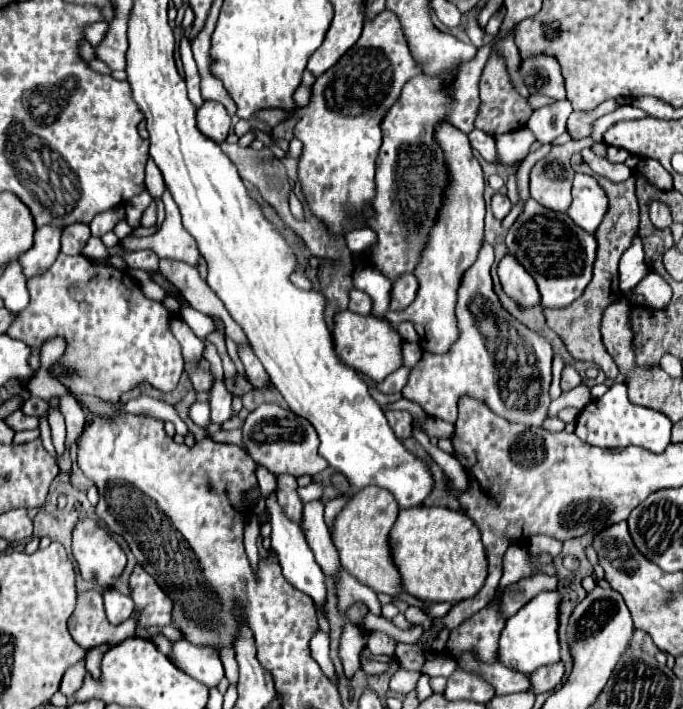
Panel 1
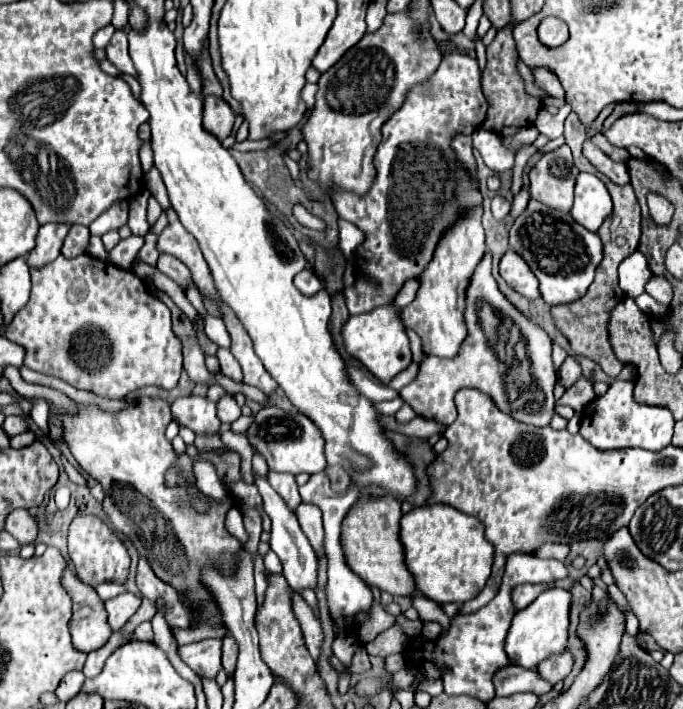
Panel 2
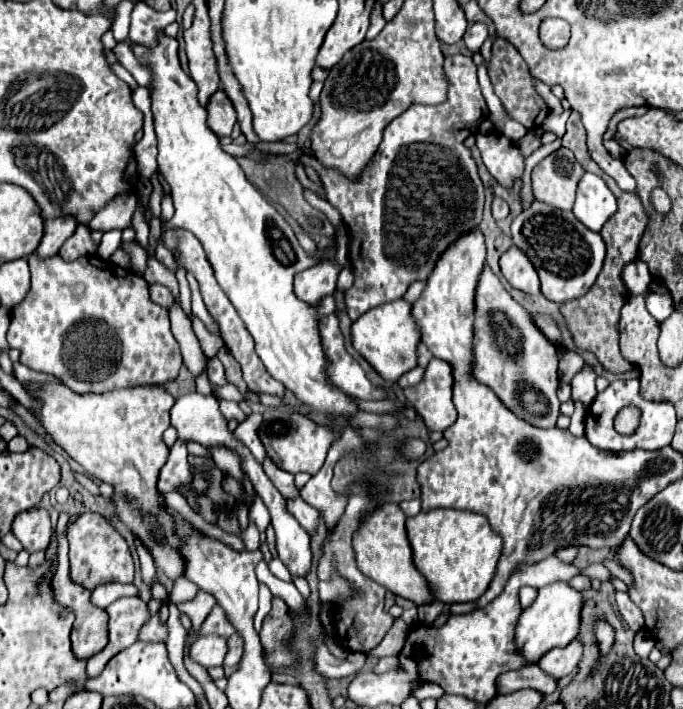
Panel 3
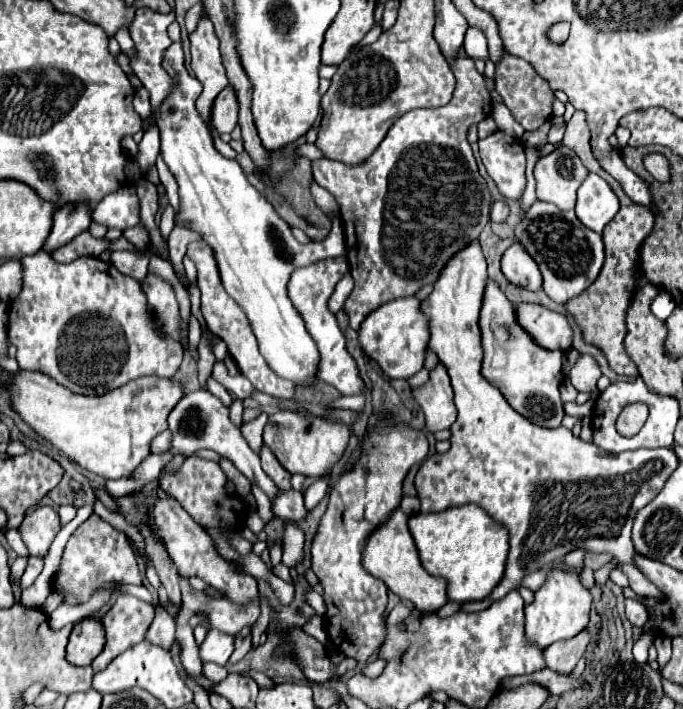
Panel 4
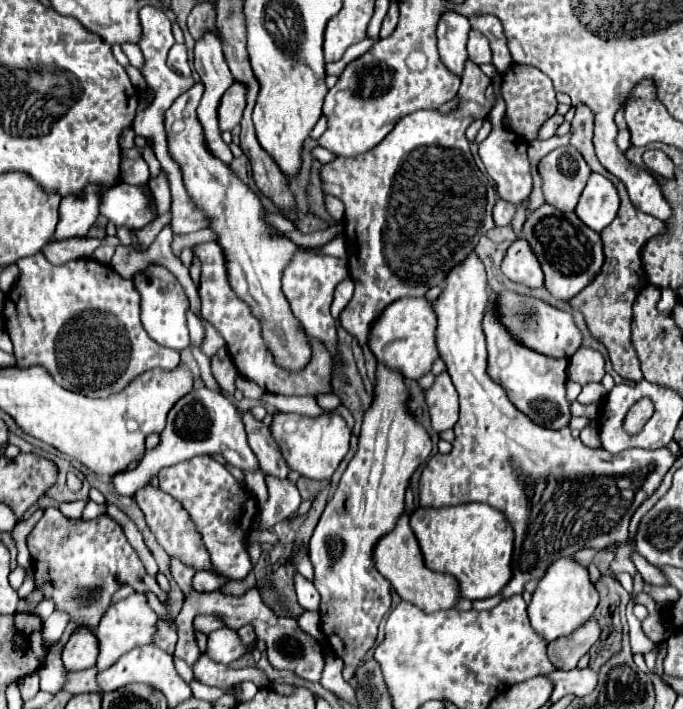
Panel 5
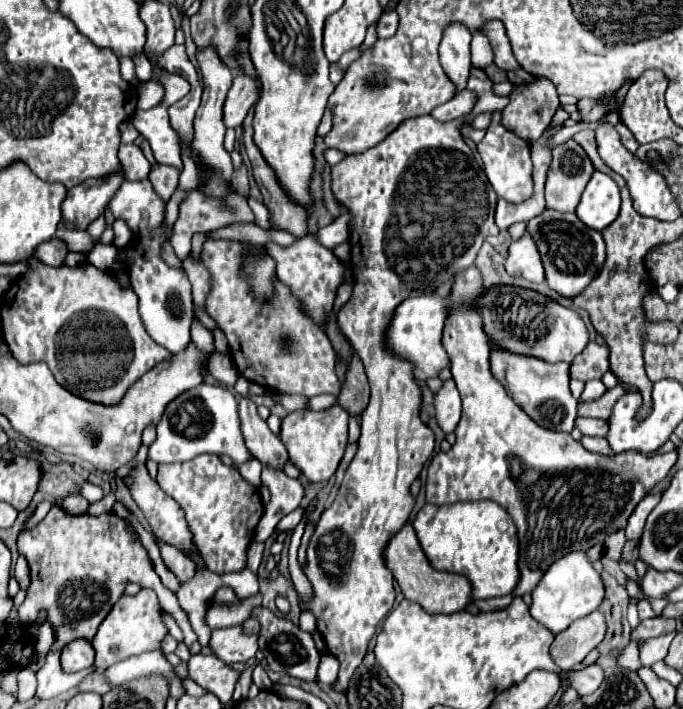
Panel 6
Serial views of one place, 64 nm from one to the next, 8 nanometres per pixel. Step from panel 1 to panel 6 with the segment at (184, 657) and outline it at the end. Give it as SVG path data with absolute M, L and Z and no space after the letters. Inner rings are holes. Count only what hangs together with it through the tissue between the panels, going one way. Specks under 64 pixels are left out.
M230 626L213 630L209 647L220 660L232 665L234 662L246 662L256 656L258 634L246 634L242 626Z

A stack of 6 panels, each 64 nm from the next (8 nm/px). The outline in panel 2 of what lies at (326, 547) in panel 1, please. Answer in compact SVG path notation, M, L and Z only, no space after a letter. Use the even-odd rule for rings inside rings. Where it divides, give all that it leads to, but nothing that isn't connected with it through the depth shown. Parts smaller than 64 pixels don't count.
M300 502L298 508L296 508L296 516L298 516L298 522L300 522L304 534L308 536L312 548L316 552L320 552L322 542L324 542L324 528L322 528L322 512L320 512L320 508L314 506L314 504Z

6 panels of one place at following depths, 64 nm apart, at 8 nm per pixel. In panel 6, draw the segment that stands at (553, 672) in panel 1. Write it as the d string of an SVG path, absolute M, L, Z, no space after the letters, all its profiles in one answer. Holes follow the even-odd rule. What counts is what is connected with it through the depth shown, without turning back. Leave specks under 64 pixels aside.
M600 610L572 622L570 628L560 632L550 648L552 660L560 670L568 670L582 662L606 636L606 620Z

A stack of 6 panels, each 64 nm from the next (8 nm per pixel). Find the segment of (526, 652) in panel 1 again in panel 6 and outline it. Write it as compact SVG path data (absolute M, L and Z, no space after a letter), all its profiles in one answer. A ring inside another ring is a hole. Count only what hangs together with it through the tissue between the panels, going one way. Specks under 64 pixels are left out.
M570 552L568 556L562 556L548 568L536 590L532 592L532 606L530 614L536 622L542 626L548 626L550 632L560 634L566 630L574 620L592 614L600 602L604 600L604 582L602 576L594 570L592 562L588 560L586 552Z

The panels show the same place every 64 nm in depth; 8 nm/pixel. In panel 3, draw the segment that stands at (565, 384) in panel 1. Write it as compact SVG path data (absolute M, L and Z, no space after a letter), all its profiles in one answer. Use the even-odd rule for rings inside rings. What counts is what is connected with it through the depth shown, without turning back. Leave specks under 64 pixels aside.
M566 351L559 360L559 376L560 381L570 384L572 378L581 370L584 365L583 358L578 355L577 351Z

